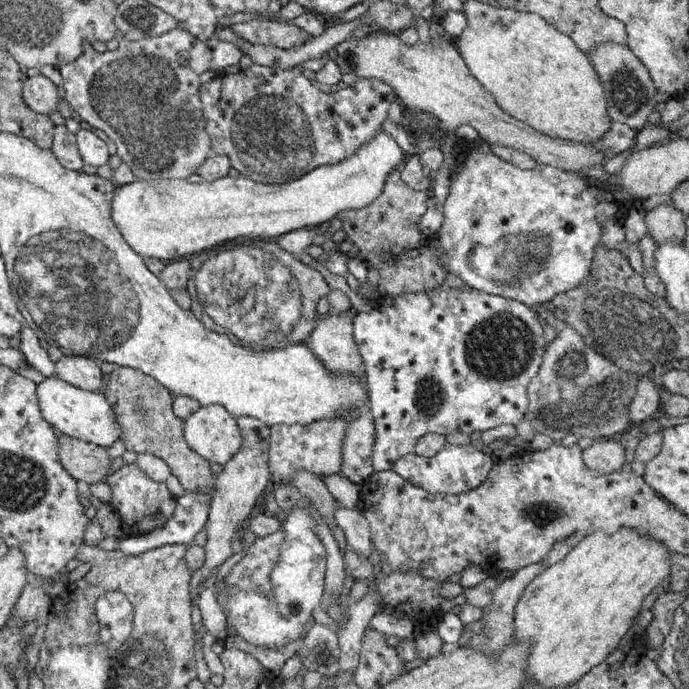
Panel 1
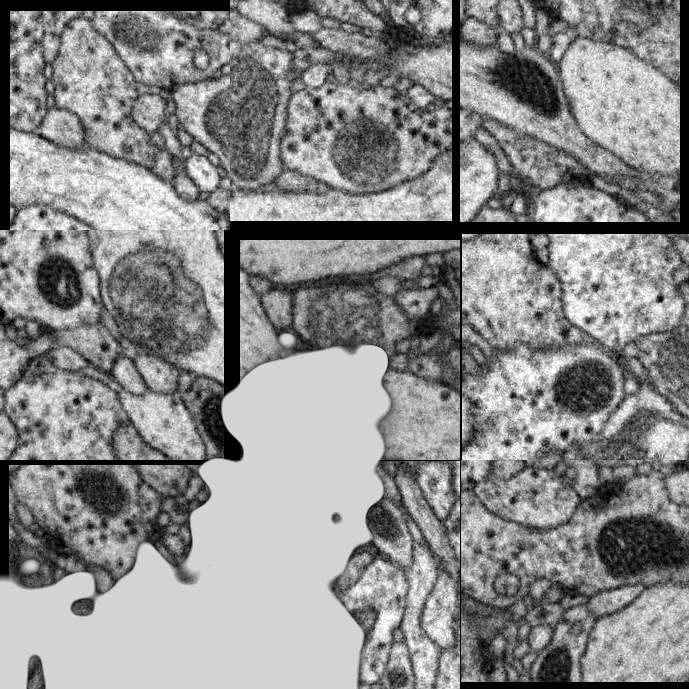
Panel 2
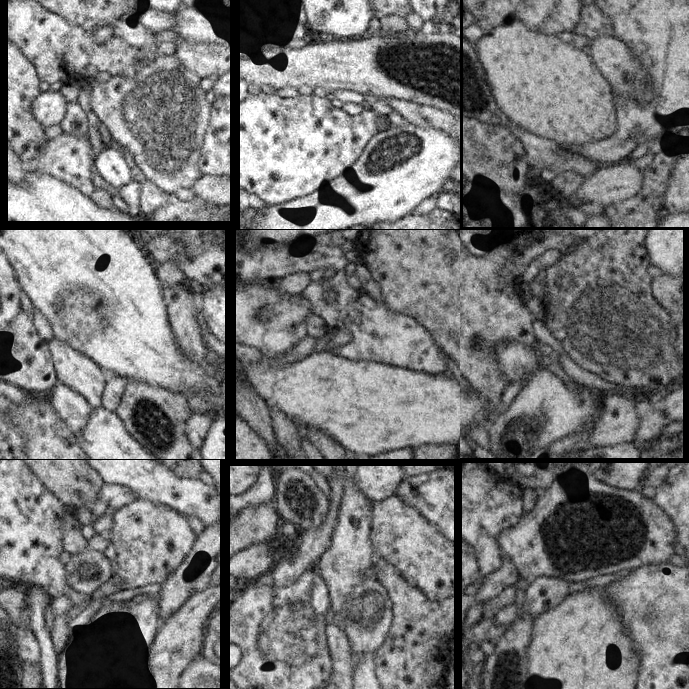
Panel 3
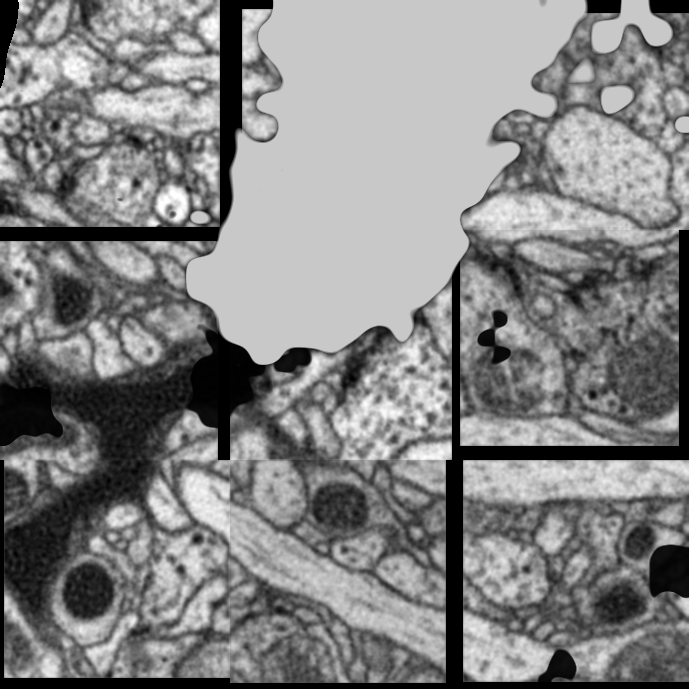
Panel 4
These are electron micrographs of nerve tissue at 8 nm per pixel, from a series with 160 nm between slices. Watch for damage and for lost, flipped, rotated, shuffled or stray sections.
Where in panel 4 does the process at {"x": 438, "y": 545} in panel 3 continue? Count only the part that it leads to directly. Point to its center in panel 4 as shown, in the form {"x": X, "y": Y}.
{"x": 397, "y": 569}

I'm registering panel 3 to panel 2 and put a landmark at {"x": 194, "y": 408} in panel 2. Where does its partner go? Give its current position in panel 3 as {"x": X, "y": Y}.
{"x": 131, "y": 418}

